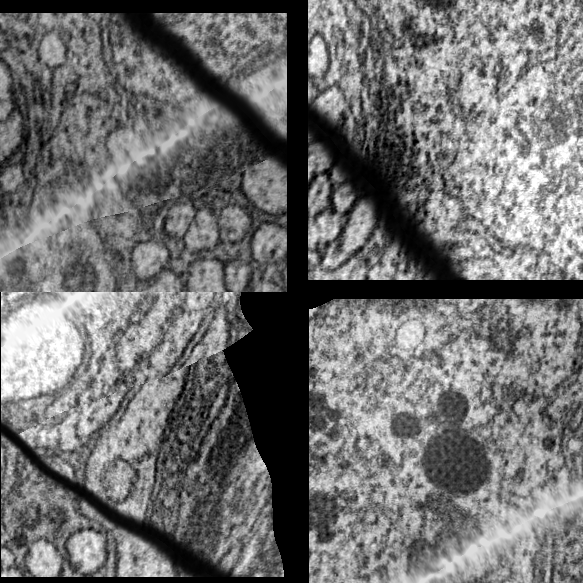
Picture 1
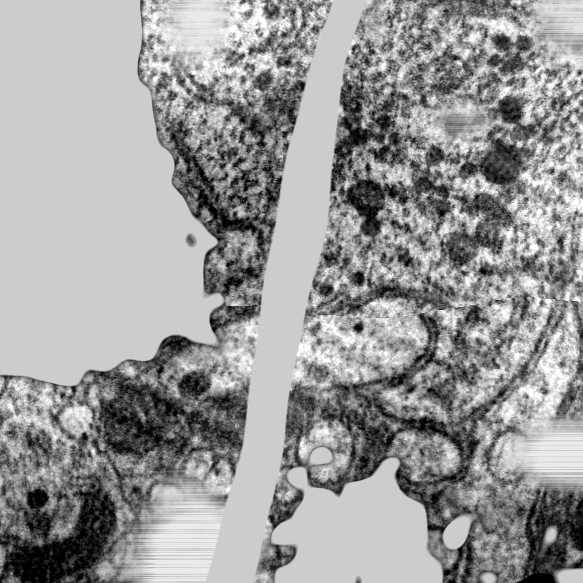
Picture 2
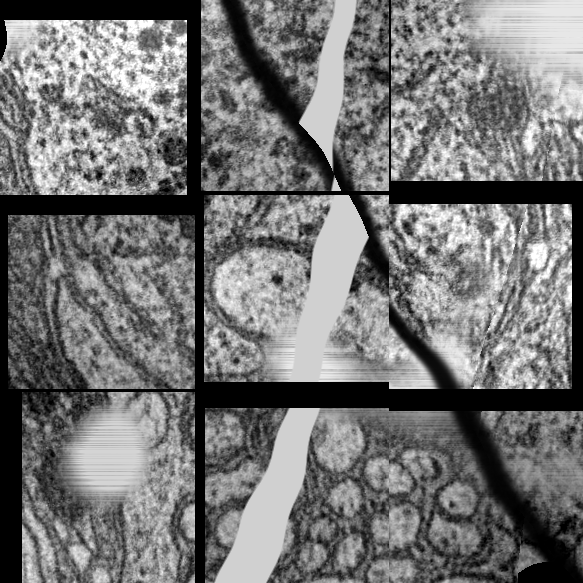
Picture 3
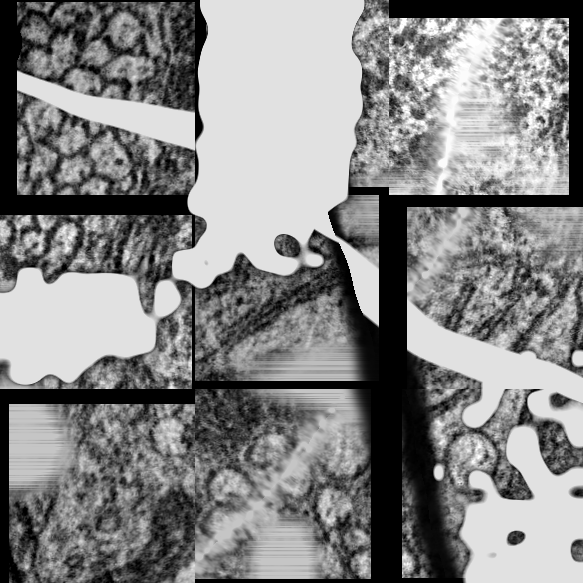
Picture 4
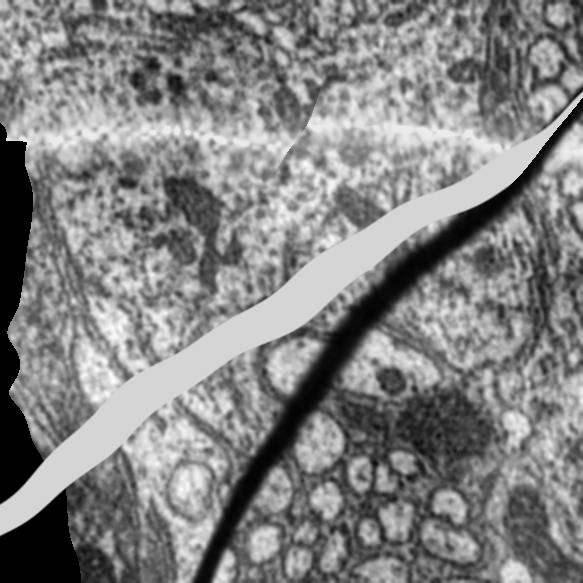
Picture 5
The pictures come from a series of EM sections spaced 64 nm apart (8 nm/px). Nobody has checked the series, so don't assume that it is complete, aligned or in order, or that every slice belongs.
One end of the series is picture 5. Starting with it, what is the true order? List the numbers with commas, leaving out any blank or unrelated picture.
5, 4, 3, 2, 1

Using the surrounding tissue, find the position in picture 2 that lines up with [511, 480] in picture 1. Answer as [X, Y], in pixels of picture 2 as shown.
[554, 182]

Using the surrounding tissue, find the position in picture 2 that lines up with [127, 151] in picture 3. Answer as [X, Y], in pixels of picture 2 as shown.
[515, 171]

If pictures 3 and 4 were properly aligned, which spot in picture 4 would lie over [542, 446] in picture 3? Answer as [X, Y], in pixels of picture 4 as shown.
[103, 475]

